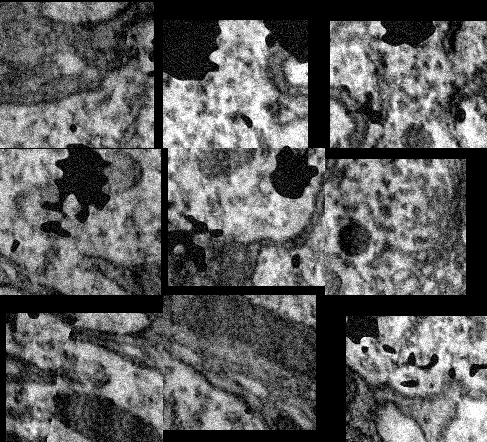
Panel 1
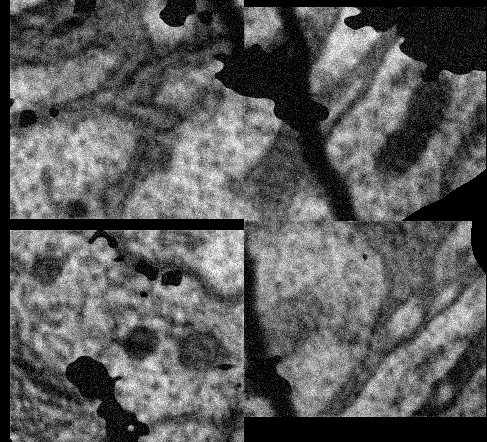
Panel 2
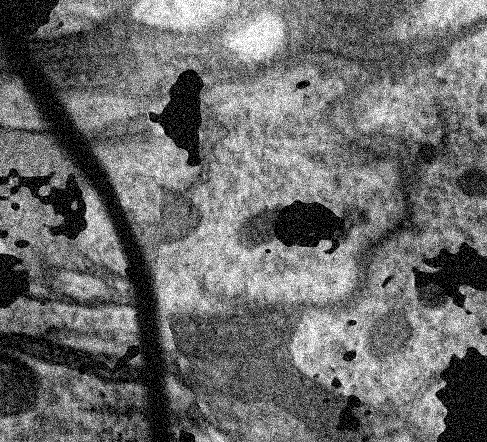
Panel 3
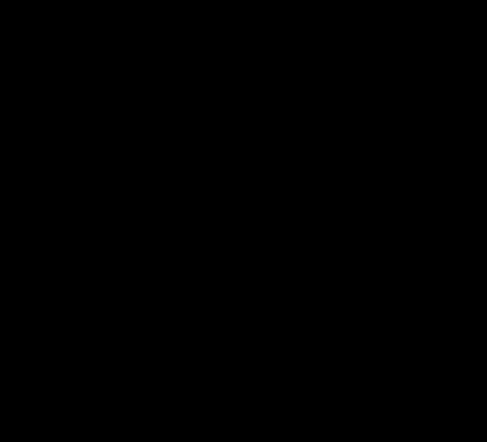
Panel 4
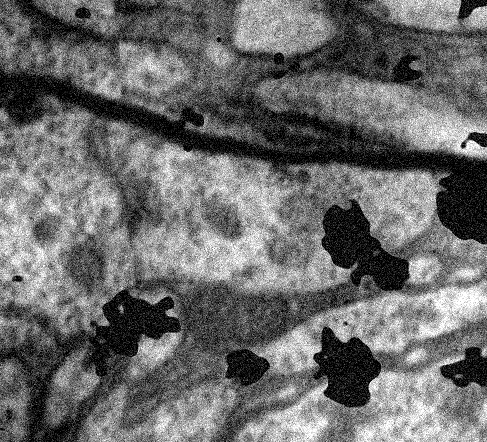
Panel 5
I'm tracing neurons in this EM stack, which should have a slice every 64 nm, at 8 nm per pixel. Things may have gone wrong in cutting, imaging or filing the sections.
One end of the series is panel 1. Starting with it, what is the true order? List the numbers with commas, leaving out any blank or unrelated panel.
1, 3, 2, 5

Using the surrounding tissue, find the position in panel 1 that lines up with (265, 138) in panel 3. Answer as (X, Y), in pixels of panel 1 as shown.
(187, 103)

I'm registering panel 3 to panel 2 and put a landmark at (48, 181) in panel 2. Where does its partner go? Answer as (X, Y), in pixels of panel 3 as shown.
(440, 113)

